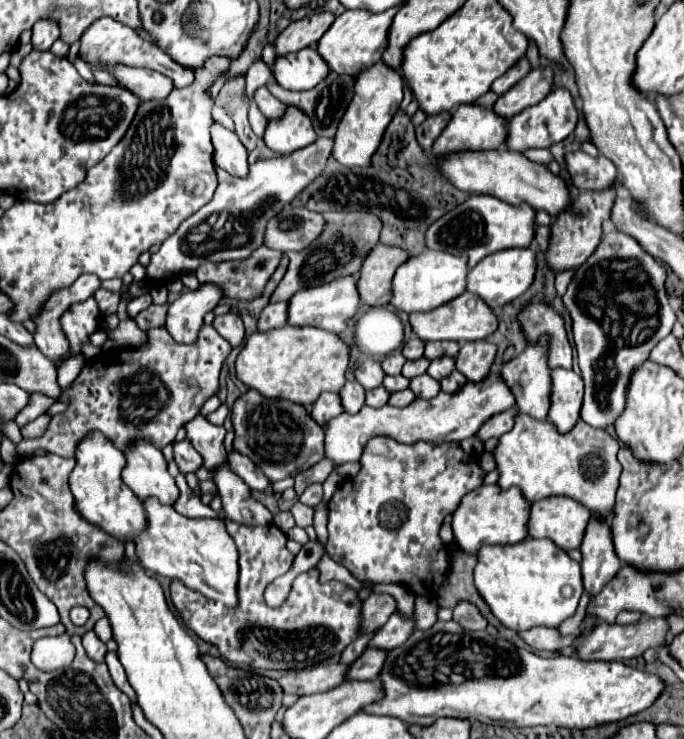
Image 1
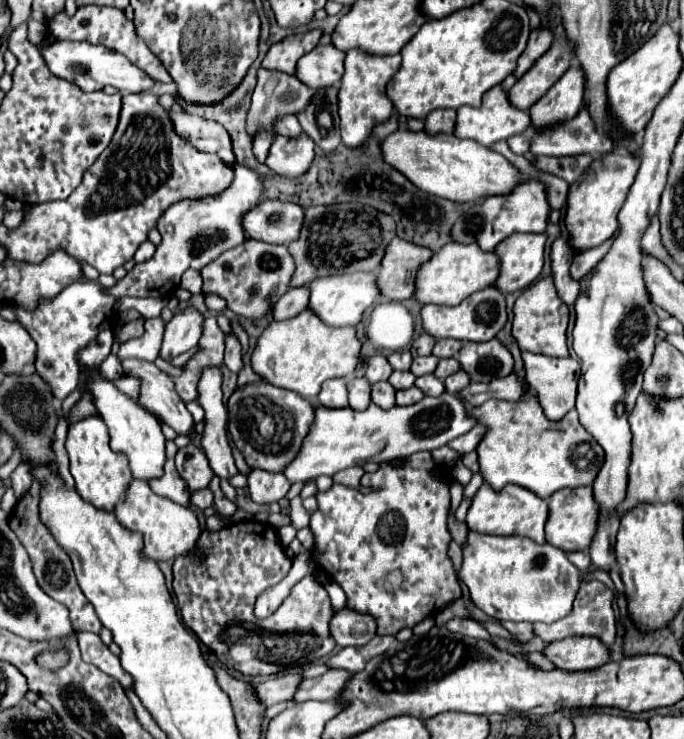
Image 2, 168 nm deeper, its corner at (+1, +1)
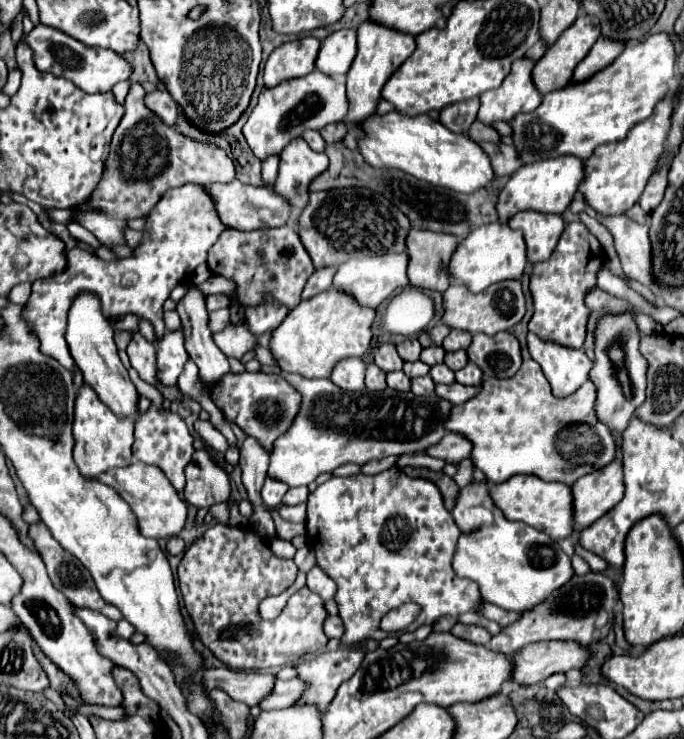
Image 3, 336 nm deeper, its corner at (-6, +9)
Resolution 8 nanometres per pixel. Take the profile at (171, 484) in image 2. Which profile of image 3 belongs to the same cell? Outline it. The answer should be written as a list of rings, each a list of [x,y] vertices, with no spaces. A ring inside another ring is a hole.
[[[136,374],[136,380],[132,380],[136,390],[140,390],[142,396],[148,396],[148,400],[152,402],[152,406],[140,414],[140,418],[136,420],[136,432],[134,432],[134,444],[132,444],[132,454],[138,462],[144,462],[144,464],[154,464],[158,468],[162,468],[162,472],[168,476],[168,480],[172,482],[172,486],[182,492],[184,490],[184,468],[186,464],[190,462],[192,454],[194,454],[194,438],[186,426],[186,422],[172,410],[164,408],[162,402],[164,402],[164,396],[154,388],[150,386],[148,382],[144,382],[138,374]]]

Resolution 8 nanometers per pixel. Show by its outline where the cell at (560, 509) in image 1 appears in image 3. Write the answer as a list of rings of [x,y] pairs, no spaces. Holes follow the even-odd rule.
[[[616,456],[608,466],[578,478],[572,484],[574,528],[582,530],[612,510],[624,496],[622,458]]]

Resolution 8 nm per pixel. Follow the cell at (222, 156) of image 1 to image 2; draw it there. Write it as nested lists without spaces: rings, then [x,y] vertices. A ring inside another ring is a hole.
[[[171,112],[171,114],[173,114],[173,124],[177,126],[177,134],[187,138],[197,150],[213,152],[229,166],[235,164],[231,136],[219,122],[197,118],[185,112]]]

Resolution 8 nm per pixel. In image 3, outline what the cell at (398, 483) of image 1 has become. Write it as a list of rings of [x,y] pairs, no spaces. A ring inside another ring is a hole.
[[[398,468],[384,470],[376,476],[356,474],[348,478],[332,478],[310,494],[306,530],[308,546],[314,550],[318,566],[338,586],[334,602],[338,604],[338,616],[344,622],[344,634],[340,638],[342,644],[356,646],[366,640],[380,642],[390,636],[380,630],[380,618],[404,602],[416,602],[422,606],[420,618],[416,618],[406,632],[412,632],[422,624],[434,624],[442,616],[470,612],[480,604],[476,582],[460,578],[452,570],[452,550],[456,550],[460,530],[456,530],[450,512],[444,508],[440,490],[430,480],[410,478]]]

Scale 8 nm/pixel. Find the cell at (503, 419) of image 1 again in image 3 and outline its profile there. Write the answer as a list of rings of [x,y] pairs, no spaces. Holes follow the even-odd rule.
[[[446,434],[436,446],[430,446],[428,450],[424,450],[424,454],[434,456],[434,458],[442,458],[448,464],[456,464],[462,462],[464,458],[468,458],[472,444],[464,438],[460,438],[458,434]]]

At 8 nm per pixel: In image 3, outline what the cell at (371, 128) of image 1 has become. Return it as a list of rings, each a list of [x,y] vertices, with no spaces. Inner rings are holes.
[[[368,20],[358,26],[358,54],[352,62],[352,68],[346,76],[346,86],[348,86],[348,100],[350,100],[350,110],[348,110],[348,120],[352,124],[362,122],[364,118],[372,116],[376,110],[376,104],[380,100],[380,90],[384,82],[392,76],[392,72],[416,50],[416,42],[412,34],[402,34],[398,30],[392,30],[384,24],[378,24],[374,20]]]

